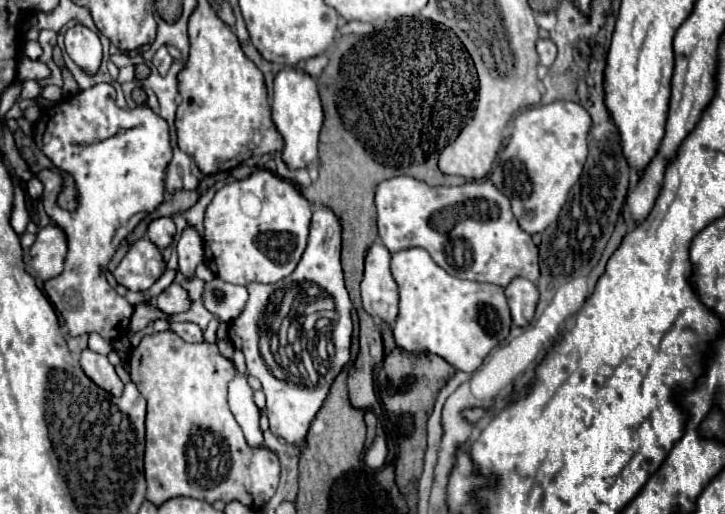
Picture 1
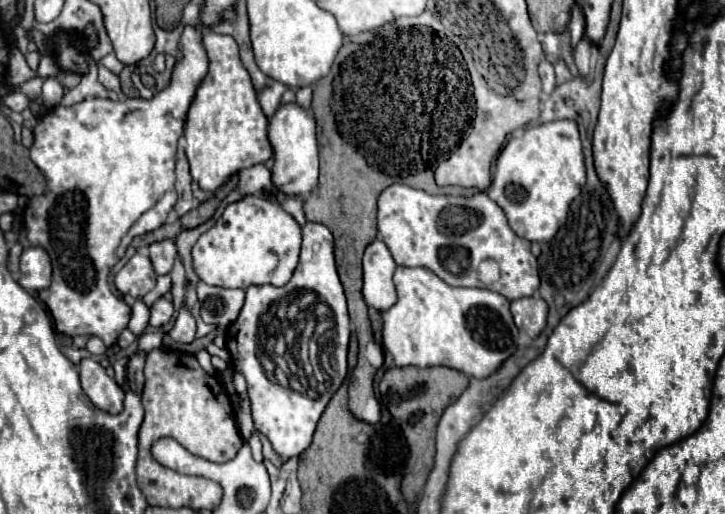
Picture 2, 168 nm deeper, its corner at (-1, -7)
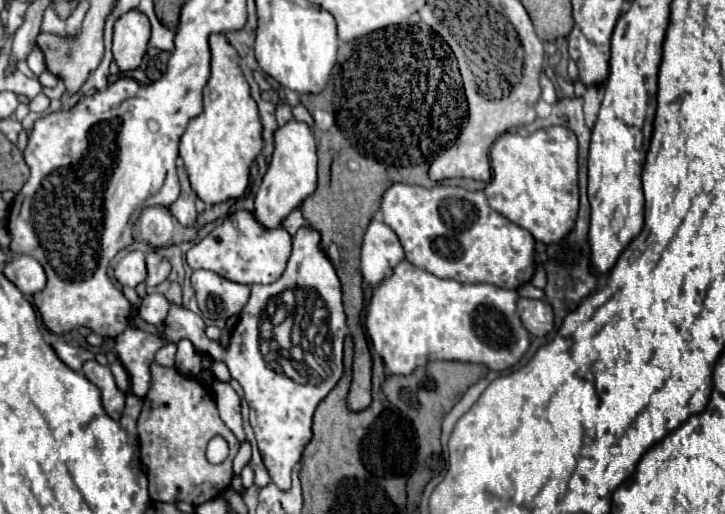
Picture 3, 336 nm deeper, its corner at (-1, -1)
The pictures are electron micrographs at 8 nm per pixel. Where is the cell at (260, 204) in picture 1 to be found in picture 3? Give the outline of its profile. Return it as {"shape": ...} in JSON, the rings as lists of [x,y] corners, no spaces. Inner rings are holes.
{"shape":[[[239,209],[221,223],[221,227],[215,227],[205,239],[195,243],[187,251],[187,263],[191,269],[207,269],[215,271],[217,275],[243,283],[273,283],[283,275],[283,269],[287,267],[287,257],[291,255],[291,241],[293,237],[287,233],[287,229],[263,229],[259,221],[255,221],[253,211]]]}

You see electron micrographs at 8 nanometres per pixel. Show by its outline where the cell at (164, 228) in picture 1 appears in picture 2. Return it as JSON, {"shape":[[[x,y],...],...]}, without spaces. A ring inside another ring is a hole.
{"shape":[[[171,239],[149,245],[149,259],[157,275],[167,275],[173,269],[175,257],[177,257],[177,249]]]}

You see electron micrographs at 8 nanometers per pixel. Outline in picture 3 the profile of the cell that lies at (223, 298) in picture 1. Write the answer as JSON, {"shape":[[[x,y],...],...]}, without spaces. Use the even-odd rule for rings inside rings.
{"shape":[[[193,271],[191,285],[205,319],[227,319],[239,315],[249,299],[249,287],[223,279],[211,271]]]}

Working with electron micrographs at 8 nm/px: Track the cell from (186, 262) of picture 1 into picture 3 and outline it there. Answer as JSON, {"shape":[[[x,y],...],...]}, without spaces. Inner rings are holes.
{"shape":[[[181,339],[177,343],[177,357],[175,357],[175,367],[187,375],[195,377],[201,371],[201,353],[191,345],[191,341]]]}

